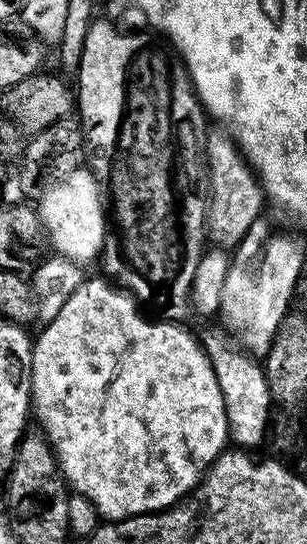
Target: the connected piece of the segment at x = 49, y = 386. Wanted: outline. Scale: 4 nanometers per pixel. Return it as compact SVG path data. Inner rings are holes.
M83 279L82 285L60 306L60 314L45 323L42 333L33 341L34 353L30 367L30 395L32 412L46 431L44 440L50 446L57 461L59 473L71 489L74 488L86 500L94 503L94 508L106 522L126 520L129 516L142 516L145 512L163 512L171 508L177 500L197 486L219 454L228 448L228 425L226 407L214 368L205 348L182 328L174 324L153 324L138 313L139 305L135 297L119 290L113 283L102 280Z

